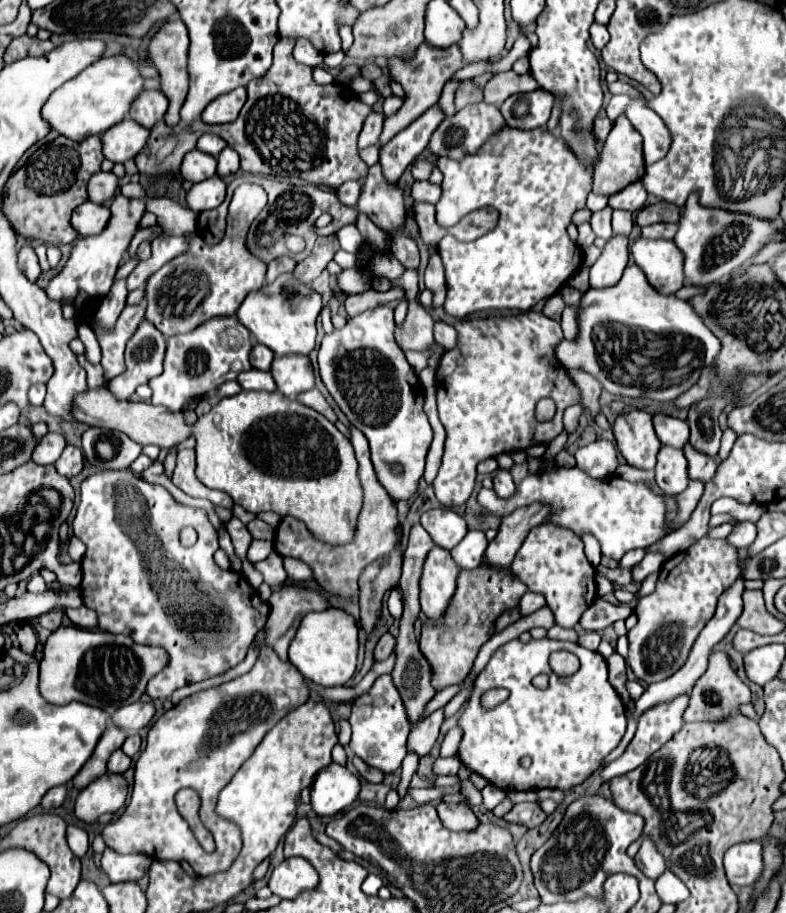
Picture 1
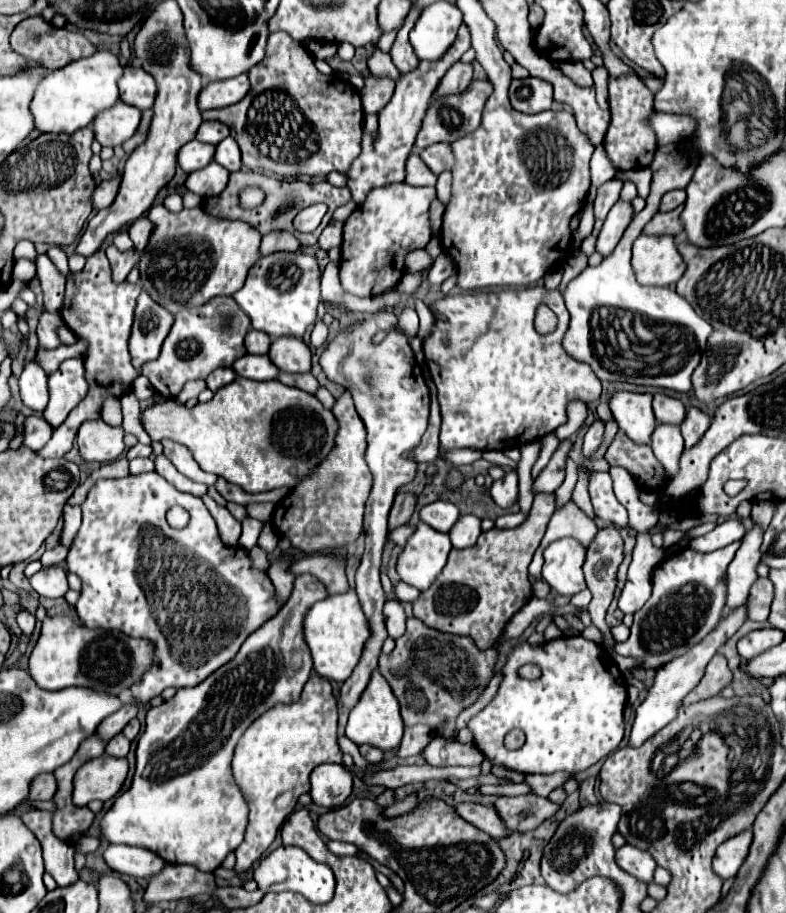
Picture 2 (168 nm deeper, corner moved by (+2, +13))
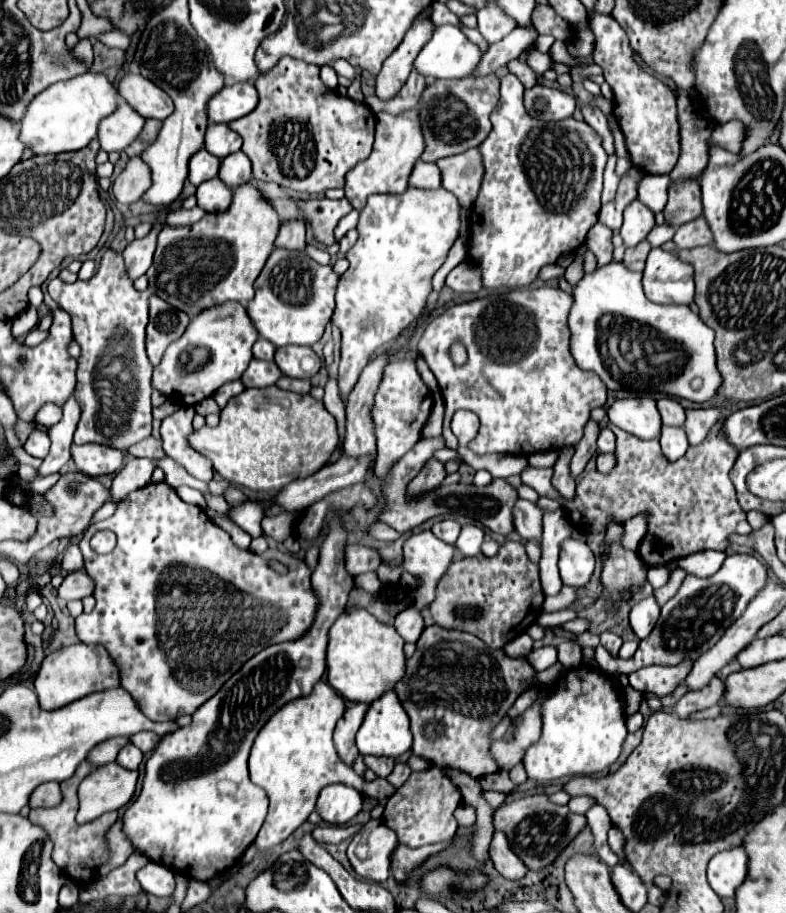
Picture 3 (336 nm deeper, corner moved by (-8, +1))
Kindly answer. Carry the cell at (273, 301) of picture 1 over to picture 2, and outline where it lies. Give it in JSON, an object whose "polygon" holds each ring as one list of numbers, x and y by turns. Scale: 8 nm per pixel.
{"polygon":[[297,251,297,253,273,253,261,257,249,271,249,277,233,299,249,315,253,329,271,335,271,339,293,335,303,337,307,327,315,323,319,295,319,265,317,259]]}

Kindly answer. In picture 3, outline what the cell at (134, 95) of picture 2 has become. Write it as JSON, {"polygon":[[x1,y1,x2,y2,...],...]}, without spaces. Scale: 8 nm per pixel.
{"polygon":[[125,73,117,83,117,91,143,117,163,121,173,113,173,101,143,75]]}

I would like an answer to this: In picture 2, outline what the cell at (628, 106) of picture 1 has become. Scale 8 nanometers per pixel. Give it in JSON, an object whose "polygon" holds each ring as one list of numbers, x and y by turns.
{"polygon":[[651,111,647,123,657,137,657,147,677,143,689,137,695,129,695,123,691,117,675,115,675,113,661,113,661,111]]}

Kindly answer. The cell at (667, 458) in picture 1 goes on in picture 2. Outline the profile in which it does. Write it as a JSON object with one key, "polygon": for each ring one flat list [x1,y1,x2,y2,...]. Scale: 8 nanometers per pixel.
{"polygon":[[657,425,651,437,651,447,657,461,665,469,665,477,673,479,677,475,679,459,683,453,683,437,677,425]]}

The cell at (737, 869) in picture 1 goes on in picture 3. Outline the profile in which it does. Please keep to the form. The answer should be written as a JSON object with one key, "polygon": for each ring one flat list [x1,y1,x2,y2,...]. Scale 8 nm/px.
{"polygon":[[741,847,717,853,707,867,707,879,719,897,733,897,735,889,745,881,747,855]]}

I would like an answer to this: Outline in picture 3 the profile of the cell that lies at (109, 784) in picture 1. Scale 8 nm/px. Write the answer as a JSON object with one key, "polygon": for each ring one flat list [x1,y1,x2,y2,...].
{"polygon":[[107,763,91,771,79,785,77,821,87,823,107,811,127,805,135,793,137,771,127,771,119,763]]}

